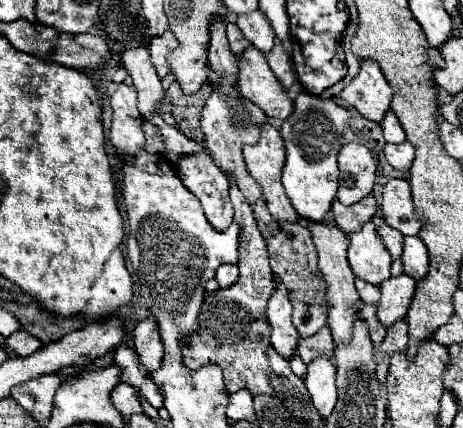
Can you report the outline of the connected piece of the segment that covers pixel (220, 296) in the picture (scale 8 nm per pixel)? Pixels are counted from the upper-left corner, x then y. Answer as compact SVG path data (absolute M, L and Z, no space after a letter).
M229 178L229 194L231 194L231 202L233 202L233 208L235 208L235 222L239 224L241 232L239 232L239 270L241 270L241 276L239 280L229 286L229 288L219 288L217 292L213 294L205 294L205 300L203 300L203 306L201 306L201 312L199 312L199 332L195 336L191 336L191 340L187 342L187 346L183 346L183 364L191 370L199 370L201 366L205 364L219 364L221 370L223 370L223 376L225 376L225 388L227 392L233 392L233 390L241 390L241 388L247 388L253 396L257 394L273 394L273 388L267 380L269 372L271 372L271 366L269 366L269 360L267 360L267 346L269 346L269 334L271 334L271 328L269 328L269 322L265 318L265 308L267 308L267 300L273 292L273 272L269 268L269 256L267 256L267 248L265 248L265 242L263 242L263 236L257 228L257 222L253 218L253 212L249 208L249 204L245 202L243 194L239 192L239 188L235 186L235 180Z

